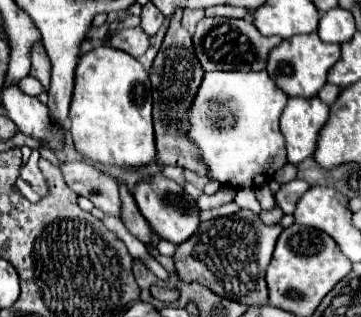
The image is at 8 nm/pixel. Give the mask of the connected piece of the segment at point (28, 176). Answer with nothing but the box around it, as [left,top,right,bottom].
[20,149,46,195]

